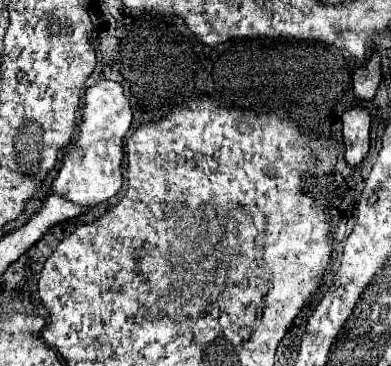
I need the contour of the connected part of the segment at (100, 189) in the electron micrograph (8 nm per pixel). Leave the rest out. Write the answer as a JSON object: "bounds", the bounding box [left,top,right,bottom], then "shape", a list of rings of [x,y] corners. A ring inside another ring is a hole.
{"bounds":[50,80,133,206],"shape":[[[100,80],[98,84],[86,88],[80,134],[72,144],[72,150],[80,154],[66,154],[66,158],[62,160],[62,168],[50,186],[50,192],[78,206],[90,206],[92,202],[96,206],[112,198],[122,186],[122,138],[130,130],[132,121],[133,112],[130,110],[128,98],[124,96],[118,82]]]}

